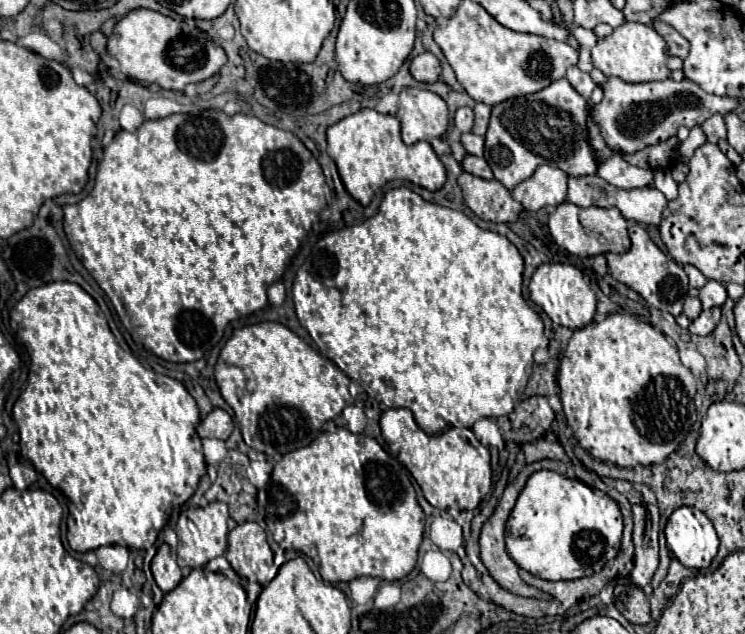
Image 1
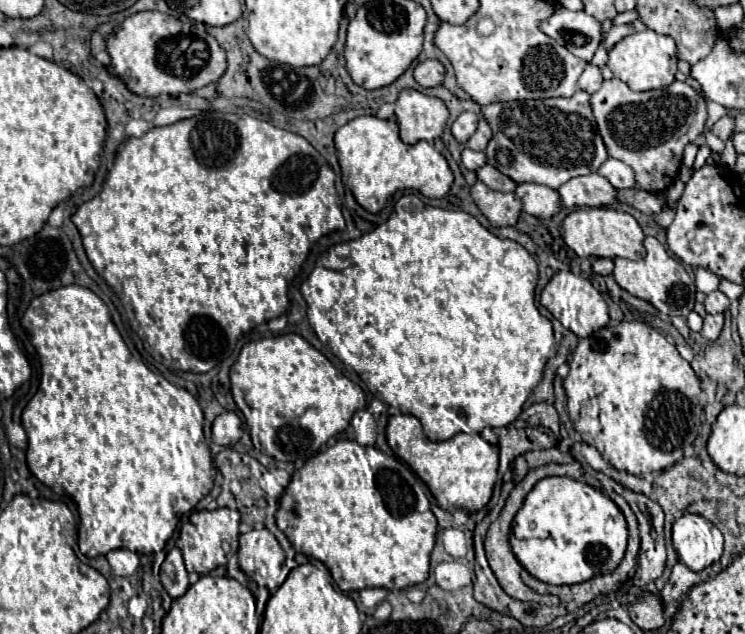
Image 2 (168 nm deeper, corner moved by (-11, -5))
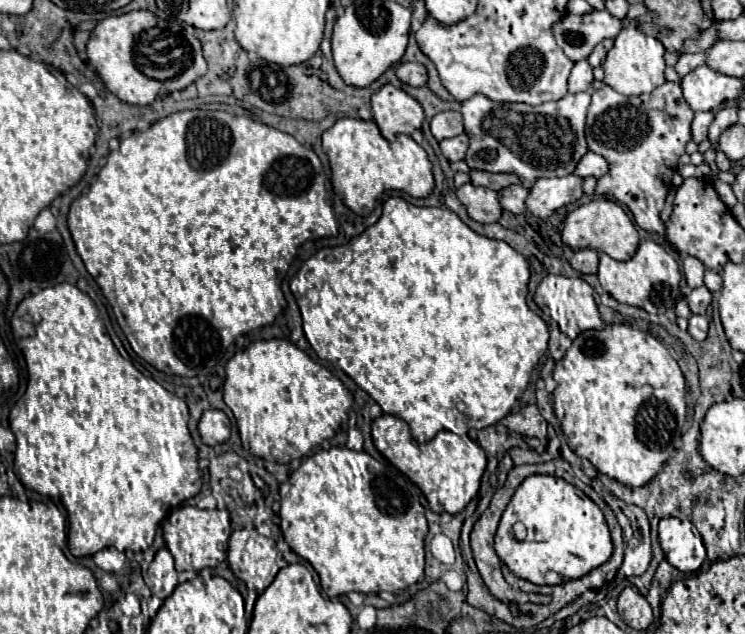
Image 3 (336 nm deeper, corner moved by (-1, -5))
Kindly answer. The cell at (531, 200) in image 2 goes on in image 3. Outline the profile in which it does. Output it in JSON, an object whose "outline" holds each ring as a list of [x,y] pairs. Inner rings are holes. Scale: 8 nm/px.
{"outline":[[[509,185],[501,191],[497,191],[499,195],[499,203],[503,209],[519,215],[519,213],[525,213],[527,207],[525,207],[525,199],[529,195],[529,191],[523,187],[523,185]]]}

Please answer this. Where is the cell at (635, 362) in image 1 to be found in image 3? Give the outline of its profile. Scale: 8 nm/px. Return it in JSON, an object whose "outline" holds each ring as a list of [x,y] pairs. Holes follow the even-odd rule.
{"outline":[[[607,325],[599,331],[583,331],[565,357],[553,369],[557,383],[553,391],[553,409],[569,447],[589,459],[595,469],[629,487],[647,485],[663,463],[681,447],[681,429],[685,425],[685,381],[677,361],[665,345],[653,335],[629,325]]]}

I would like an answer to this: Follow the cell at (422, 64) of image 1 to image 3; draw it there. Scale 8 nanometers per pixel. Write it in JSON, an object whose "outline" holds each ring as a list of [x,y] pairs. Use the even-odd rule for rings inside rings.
{"outline":[[[401,63],[395,73],[401,83],[411,87],[421,87],[427,83],[427,69],[421,63]]]}

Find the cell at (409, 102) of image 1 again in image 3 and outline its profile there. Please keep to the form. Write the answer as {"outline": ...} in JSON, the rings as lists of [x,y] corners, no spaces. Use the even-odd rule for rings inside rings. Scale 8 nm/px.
{"outline":[[[389,83],[371,95],[371,113],[387,141],[393,141],[399,133],[411,135],[413,131],[421,129],[425,117],[417,99]]]}

